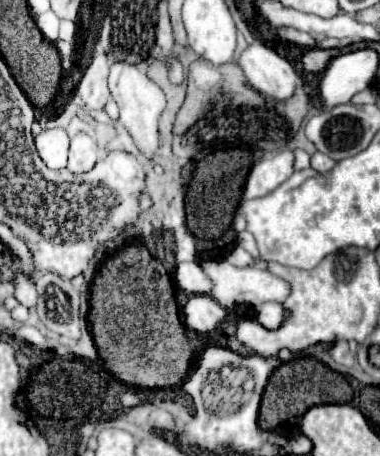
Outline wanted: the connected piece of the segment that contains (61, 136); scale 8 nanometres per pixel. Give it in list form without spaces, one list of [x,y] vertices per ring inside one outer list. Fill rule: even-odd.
[[[48,129],[36,137],[36,149],[50,169],[64,169],[68,157],[68,135],[64,129]]]

